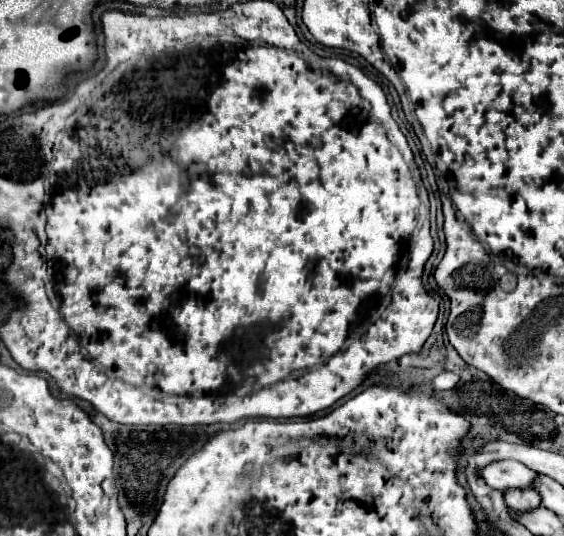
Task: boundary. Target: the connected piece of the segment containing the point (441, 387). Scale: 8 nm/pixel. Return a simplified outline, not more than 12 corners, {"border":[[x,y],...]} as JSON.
{"border":[[443,371],[431,381],[435,391],[453,389],[459,375]]}

